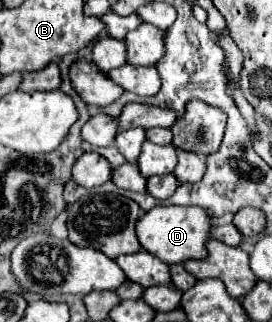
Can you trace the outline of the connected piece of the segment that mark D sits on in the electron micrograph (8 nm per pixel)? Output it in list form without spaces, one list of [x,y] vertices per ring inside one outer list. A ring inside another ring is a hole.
[[[155,206],[137,222],[137,238],[141,246],[167,264],[207,258],[207,240],[211,234],[211,218],[201,206]]]

